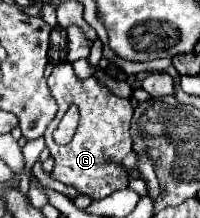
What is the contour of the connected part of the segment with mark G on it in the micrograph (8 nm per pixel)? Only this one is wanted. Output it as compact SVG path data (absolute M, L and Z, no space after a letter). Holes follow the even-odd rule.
M62 63L54 67L52 75L48 77L48 87L60 107L44 133L46 147L56 159L52 177L66 185L76 187L80 193L92 199L104 199L118 189L126 189L128 173L122 169L122 159L132 151L132 139L130 139L130 119L134 111L132 101L112 95L94 77L80 81L74 75L74 69L70 63ZM70 105L78 105L80 109L78 131L68 145L56 145L52 139L52 131L58 127L62 115L68 111Z

